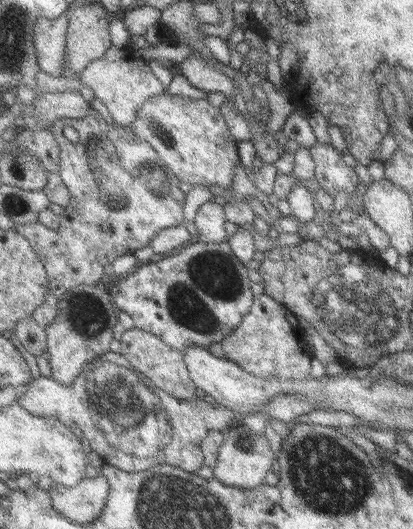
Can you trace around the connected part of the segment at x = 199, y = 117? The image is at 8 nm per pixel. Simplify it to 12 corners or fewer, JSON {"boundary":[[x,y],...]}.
{"boundary":[[166,92],[131,126],[181,182],[232,185],[235,141],[205,98]]}

